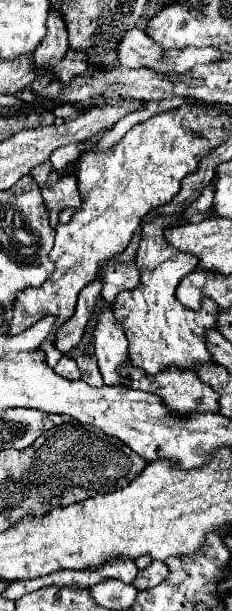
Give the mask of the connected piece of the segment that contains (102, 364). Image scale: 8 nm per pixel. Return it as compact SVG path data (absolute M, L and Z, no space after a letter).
M103 308L97 314L97 324L93 328L93 346L105 384L119 386L117 368L127 360L129 344L121 322L117 322L111 308Z

